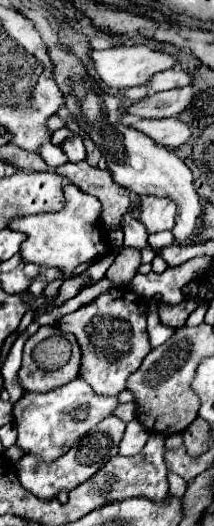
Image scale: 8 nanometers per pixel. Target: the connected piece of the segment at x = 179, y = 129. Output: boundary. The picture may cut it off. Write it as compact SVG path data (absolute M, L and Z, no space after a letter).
M161 118L161 120L139 120L131 124L135 130L147 134L155 144L175 148L189 140L191 128L179 118Z

